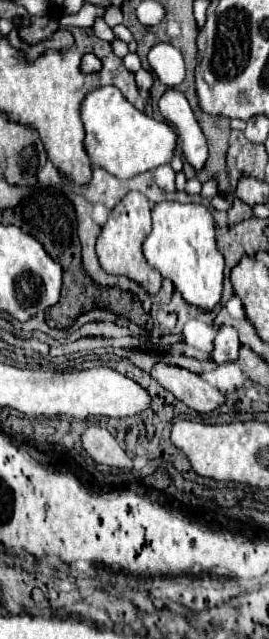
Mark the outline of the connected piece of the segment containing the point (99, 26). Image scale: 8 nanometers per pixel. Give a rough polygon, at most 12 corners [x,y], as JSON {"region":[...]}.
{"region":[[102,18],[94,22],[92,30],[100,40],[112,42],[114,32]]}

